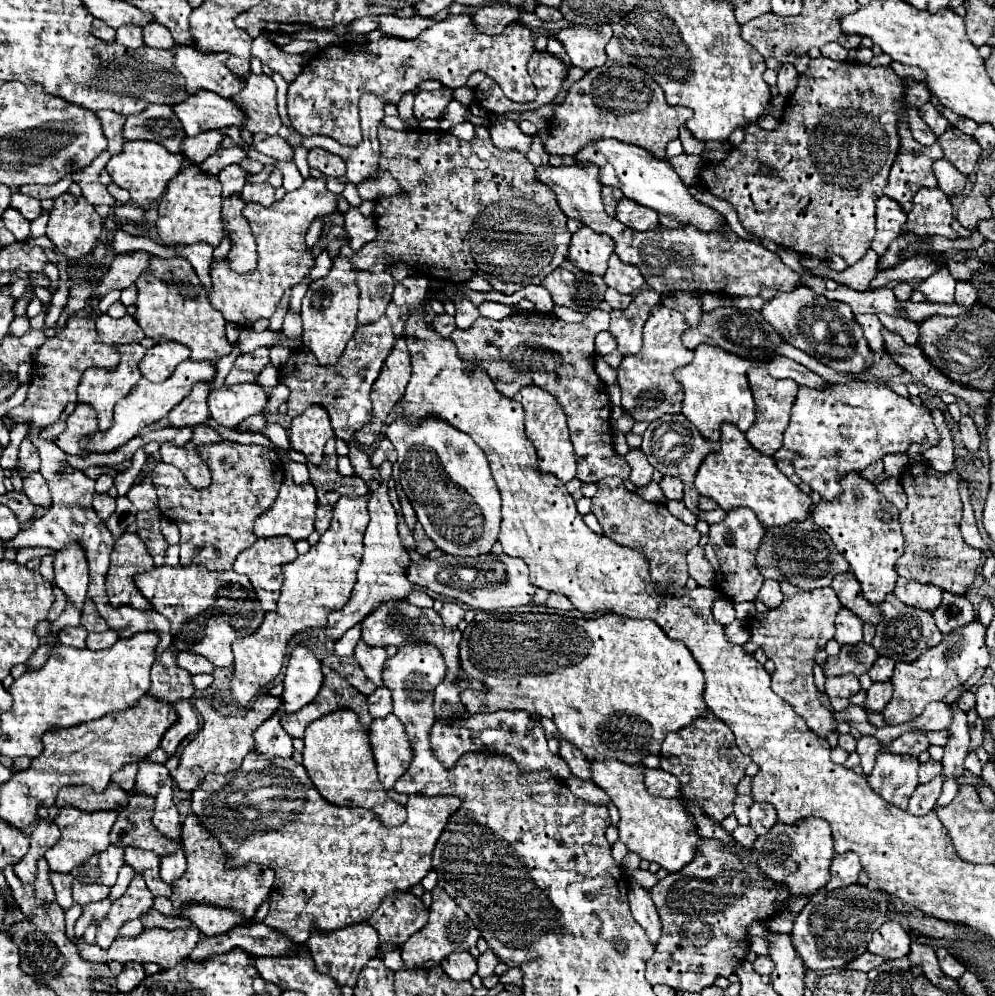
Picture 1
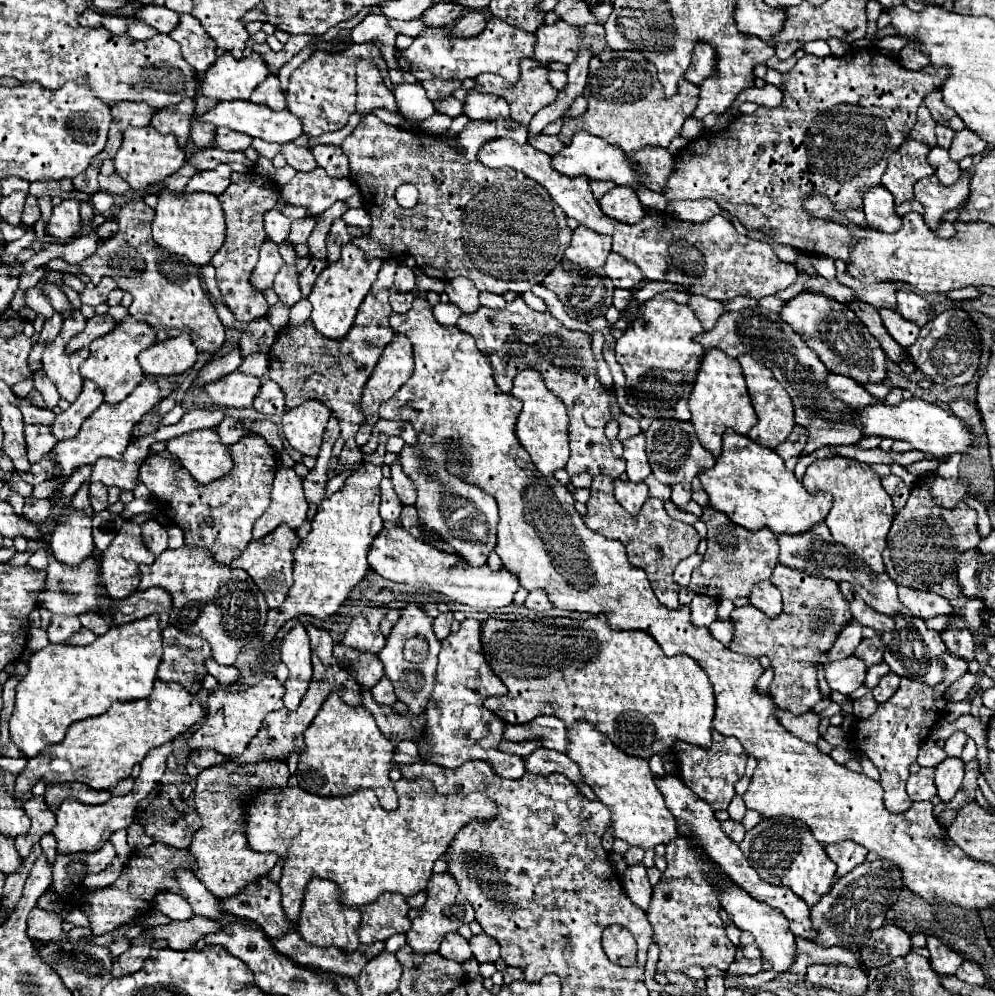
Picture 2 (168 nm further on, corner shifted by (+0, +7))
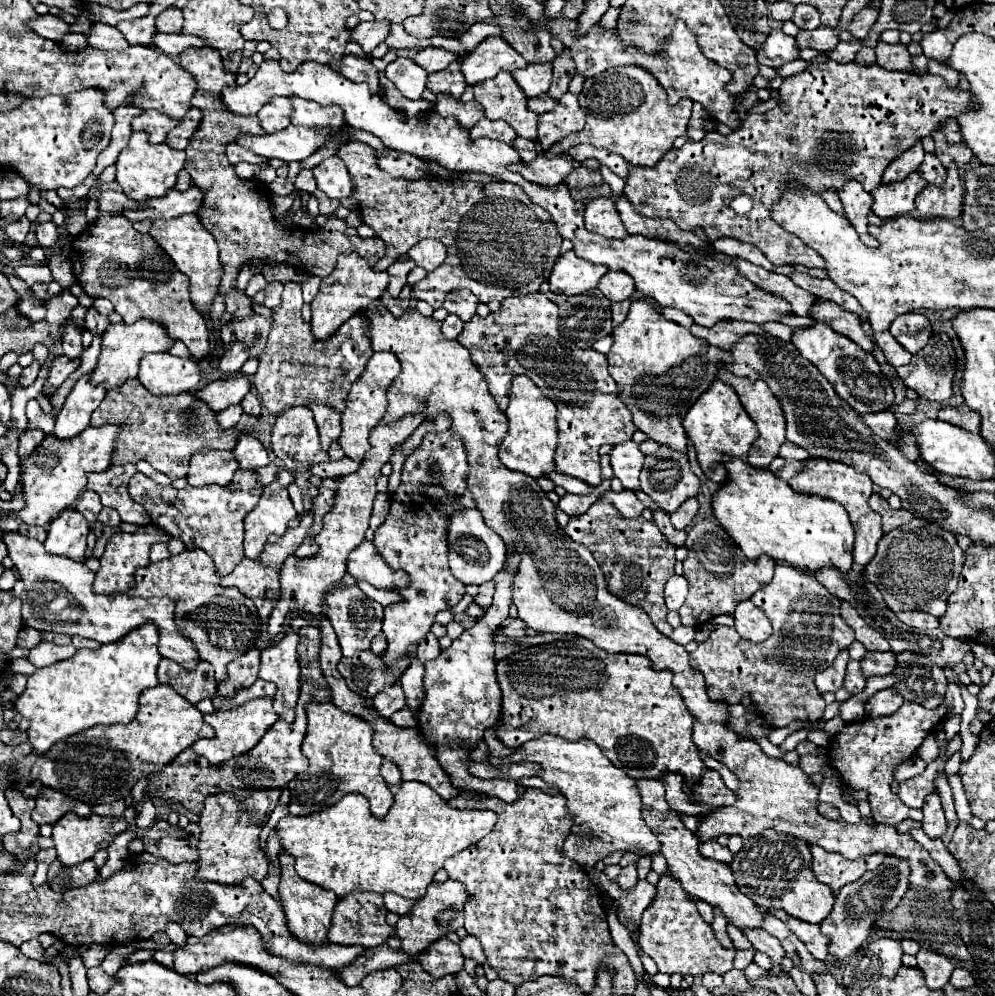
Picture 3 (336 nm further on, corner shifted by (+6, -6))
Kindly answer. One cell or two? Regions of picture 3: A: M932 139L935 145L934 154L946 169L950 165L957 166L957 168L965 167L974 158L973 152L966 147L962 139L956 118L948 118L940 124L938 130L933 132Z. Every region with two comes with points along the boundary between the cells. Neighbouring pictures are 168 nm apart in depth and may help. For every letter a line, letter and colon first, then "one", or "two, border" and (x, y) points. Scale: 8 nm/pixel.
A: two, border (936, 131), (941, 133), (949, 144), (963, 142)

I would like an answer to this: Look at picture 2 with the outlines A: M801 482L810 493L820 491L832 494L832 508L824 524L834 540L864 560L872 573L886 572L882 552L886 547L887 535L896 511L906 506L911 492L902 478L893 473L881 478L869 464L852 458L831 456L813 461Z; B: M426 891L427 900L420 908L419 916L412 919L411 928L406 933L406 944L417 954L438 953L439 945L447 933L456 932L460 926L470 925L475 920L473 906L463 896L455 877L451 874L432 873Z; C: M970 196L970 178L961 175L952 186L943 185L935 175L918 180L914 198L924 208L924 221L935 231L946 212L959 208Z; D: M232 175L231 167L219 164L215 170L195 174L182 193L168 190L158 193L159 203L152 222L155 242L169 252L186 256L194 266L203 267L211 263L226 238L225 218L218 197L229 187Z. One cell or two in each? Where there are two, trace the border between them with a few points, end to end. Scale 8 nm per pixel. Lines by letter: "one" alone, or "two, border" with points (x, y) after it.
A: two, border (881, 478), (880, 483), (896, 510)
B: one
C: one
D: two, border (181, 193), (203, 191), (212, 193), (217, 197)

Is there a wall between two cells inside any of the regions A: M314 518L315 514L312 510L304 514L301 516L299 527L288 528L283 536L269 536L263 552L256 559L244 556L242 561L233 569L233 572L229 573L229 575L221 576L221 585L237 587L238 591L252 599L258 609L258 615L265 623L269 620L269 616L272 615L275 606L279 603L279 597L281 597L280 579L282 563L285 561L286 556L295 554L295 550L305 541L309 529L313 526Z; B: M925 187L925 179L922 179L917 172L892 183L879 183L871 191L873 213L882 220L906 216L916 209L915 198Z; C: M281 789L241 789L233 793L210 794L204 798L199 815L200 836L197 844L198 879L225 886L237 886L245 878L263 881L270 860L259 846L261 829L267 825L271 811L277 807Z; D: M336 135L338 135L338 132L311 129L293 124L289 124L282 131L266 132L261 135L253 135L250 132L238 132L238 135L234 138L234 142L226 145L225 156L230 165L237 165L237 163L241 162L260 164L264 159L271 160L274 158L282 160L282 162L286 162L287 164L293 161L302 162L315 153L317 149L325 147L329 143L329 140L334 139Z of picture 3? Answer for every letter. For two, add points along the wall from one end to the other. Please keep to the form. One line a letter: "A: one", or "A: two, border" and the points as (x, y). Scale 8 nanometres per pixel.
A: one
B: one
C: one
D: two, border (234, 142), (249, 150), (264, 158)

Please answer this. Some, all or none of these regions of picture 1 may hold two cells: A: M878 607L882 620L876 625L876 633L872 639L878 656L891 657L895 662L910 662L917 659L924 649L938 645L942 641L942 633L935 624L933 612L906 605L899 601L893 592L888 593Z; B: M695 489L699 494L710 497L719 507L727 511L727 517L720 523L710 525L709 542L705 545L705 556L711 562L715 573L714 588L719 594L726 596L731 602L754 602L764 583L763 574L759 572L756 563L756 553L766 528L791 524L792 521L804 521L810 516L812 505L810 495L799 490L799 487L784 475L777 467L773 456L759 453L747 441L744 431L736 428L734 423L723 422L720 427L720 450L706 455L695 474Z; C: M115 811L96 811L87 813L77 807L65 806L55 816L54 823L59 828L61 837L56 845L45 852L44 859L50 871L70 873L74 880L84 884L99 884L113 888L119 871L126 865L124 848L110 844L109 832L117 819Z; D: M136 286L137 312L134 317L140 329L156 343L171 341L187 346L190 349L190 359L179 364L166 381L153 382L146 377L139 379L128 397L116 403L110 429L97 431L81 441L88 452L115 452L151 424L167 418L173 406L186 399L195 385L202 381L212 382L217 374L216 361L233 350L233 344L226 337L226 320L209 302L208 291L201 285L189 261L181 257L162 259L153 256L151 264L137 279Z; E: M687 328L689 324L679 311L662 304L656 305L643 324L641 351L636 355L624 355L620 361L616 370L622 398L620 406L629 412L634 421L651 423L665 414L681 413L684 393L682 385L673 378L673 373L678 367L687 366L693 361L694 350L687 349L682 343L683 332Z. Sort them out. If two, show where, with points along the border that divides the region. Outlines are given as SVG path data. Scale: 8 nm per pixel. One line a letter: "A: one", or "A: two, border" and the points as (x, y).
A: one
B: two, border (727, 511), (737, 507), (747, 507), (765, 528)
C: two, border (109, 843), (104, 849), (95, 852), (69, 872)
D: two, border (190, 359), (205, 359), (215, 362)
E: one

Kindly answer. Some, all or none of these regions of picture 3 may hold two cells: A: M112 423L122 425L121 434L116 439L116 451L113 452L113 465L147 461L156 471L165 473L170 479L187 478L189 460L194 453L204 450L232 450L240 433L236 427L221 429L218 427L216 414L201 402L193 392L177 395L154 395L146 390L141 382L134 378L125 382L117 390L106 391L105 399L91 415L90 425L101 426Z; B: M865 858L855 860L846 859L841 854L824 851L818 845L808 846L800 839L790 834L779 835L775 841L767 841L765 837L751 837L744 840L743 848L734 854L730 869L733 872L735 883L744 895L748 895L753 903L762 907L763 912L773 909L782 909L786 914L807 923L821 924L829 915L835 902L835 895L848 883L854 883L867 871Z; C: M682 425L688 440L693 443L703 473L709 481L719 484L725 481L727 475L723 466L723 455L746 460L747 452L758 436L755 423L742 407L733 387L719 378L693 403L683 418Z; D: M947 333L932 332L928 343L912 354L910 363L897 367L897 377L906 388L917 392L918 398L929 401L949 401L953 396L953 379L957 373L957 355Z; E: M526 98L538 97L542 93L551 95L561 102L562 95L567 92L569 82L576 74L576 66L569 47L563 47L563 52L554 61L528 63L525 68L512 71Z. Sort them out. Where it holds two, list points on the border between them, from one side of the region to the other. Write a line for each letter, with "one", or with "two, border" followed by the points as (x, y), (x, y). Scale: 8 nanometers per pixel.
A: one
B: two, border (810, 846), (811, 861), (809, 867), (814, 876), (821, 882), (824, 882), (834, 895)
C: one
D: one
E: two, border (552, 61), (552, 76), (547, 91)

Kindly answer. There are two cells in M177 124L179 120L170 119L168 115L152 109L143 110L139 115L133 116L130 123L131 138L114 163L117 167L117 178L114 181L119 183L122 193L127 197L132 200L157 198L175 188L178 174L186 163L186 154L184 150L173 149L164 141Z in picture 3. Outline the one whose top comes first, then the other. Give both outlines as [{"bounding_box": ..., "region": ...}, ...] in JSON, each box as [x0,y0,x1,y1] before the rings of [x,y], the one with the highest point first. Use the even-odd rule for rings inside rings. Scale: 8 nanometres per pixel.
[{"bounding_box":[130,109,179,143],"region":[[[152,109],[143,110],[139,115],[133,116],[130,123],[132,132],[143,132],[146,134],[149,143],[164,143],[166,135],[168,135],[174,127],[179,124],[179,120],[170,119],[159,111]]]},{"bounding_box":[117,132,186,200],"region":[[[132,132],[127,146],[121,150],[117,161],[117,181],[122,193],[132,200],[157,198],[175,188],[176,179],[186,163],[184,150],[173,149],[167,143],[151,144],[143,132]]]}]

